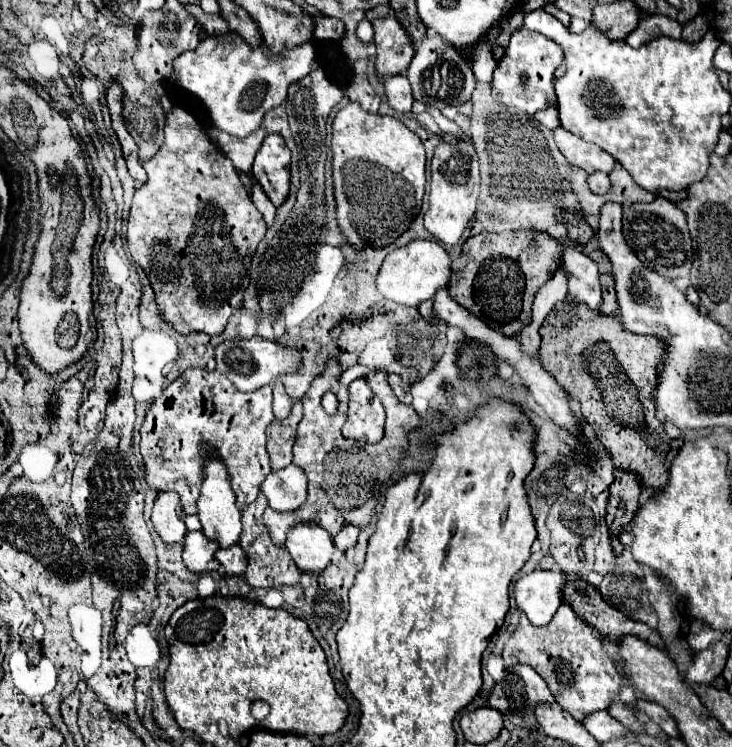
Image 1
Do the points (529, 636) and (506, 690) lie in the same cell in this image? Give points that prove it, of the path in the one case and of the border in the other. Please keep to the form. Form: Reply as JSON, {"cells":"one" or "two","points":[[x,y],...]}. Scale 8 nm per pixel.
{"cells":"two","points":[[507,669],[514,668],[515,665],[531,666],[540,674],[542,680],[546,681],[550,692],[554,695],[555,703]]}

